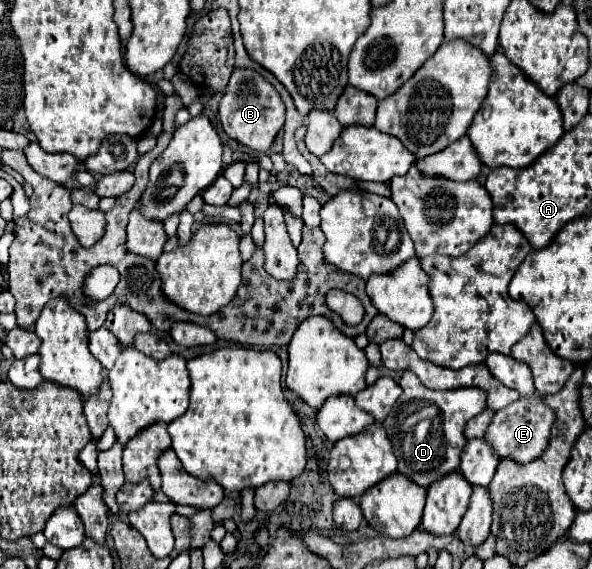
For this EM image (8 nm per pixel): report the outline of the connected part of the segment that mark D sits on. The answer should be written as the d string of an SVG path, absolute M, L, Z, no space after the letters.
M406 370L400 378L402 396L382 422L398 458L398 472L410 480L430 486L434 480L454 472L460 466L460 452L466 444L464 424L486 408L486 394L478 388L462 388L438 392L422 386L418 376Z

